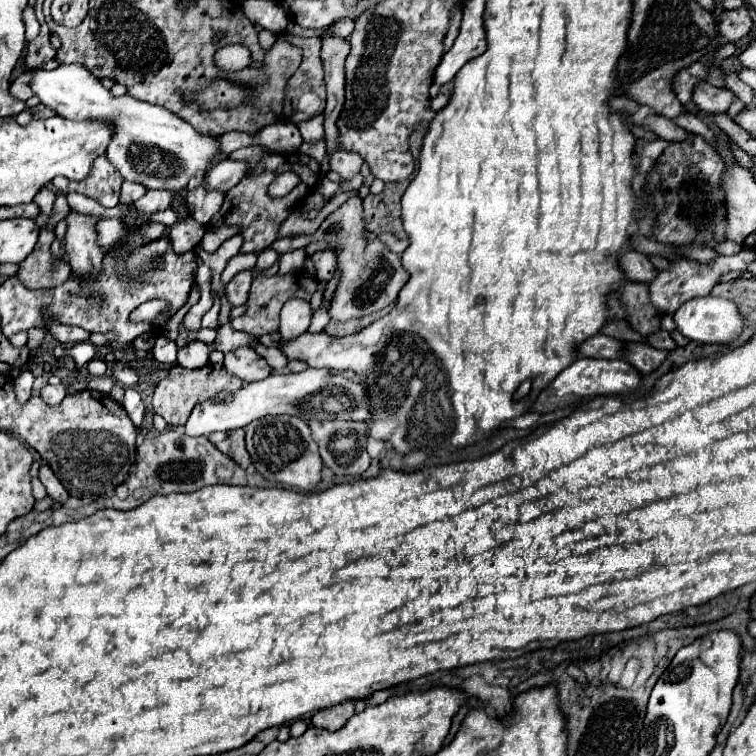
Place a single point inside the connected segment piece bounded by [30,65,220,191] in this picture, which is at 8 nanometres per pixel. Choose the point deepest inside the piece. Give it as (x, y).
(150, 145)

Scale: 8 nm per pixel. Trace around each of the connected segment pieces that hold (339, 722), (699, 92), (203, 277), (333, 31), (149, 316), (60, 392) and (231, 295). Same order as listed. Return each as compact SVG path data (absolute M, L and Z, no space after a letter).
M344 701L338 703L334 707L328 709L320 709L312 715L312 725L326 729L326 731L338 731L340 727L344 727L344 723L354 715L354 703L352 701Z
M706 81L698 83L698 87L694 87L694 95L692 95L694 105L704 113L724 113L730 107L732 99L734 99L732 91L728 91L724 87L722 89L712 87Z
M200 263L198 267L196 285L200 285L200 291L210 291L210 269L204 263Z
M342 19L342 21L334 23L334 25L330 25L328 35L336 35L336 37L350 37L350 35L352 35L352 31L354 31L354 21L350 21L350 19Z
M160 299L146 301L146 303L142 303L142 305L132 313L132 319L134 319L136 323L154 321L154 319L160 315L160 311L164 311L166 307L168 307L168 303L166 303L166 301L160 301Z
M46 385L40 391L40 397L48 403L48 405L58 405L64 397L66 397L66 385Z
M242 271L226 285L226 299L232 307L238 307L238 305L246 303L250 283L252 283L252 271Z

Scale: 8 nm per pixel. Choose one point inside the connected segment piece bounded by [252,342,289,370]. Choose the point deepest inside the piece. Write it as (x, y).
(274, 357)

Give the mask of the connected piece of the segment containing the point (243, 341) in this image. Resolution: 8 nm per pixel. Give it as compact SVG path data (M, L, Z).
M226 323L226 325L222 325L222 327L218 329L214 347L216 347L218 351L226 353L226 351L234 351L234 349L238 349L238 347L248 347L252 339L254 339L254 337L242 337L242 333L234 331L234 329L230 327L230 323Z

